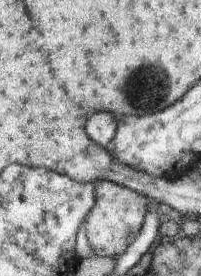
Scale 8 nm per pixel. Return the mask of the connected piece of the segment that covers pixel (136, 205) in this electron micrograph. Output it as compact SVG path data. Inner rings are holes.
M108 180L95 182L95 205L85 219L88 243L94 255L116 257L124 254L142 231L146 205L148 199L140 192Z

